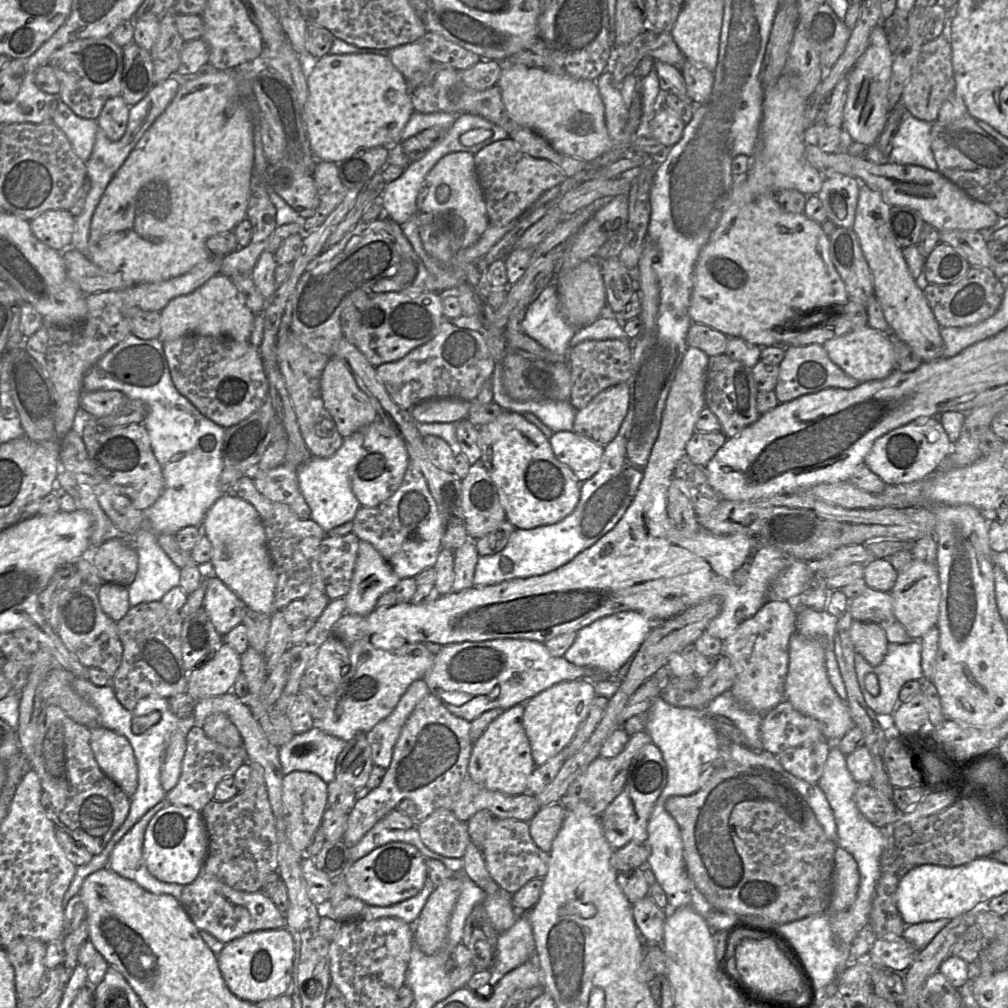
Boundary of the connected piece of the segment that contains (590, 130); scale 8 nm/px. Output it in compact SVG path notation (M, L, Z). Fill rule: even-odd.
M506 65L502 68L497 85L509 117L518 125L538 132L557 152L592 163L610 150L610 144L614 141L611 141L607 131L604 105L595 80L578 79L537 67Z

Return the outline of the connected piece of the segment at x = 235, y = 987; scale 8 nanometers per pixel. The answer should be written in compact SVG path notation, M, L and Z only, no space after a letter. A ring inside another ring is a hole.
M278 928L254 931L229 942L218 955L217 961L230 992L239 999L257 1003L291 991L294 957L291 933L286 928Z

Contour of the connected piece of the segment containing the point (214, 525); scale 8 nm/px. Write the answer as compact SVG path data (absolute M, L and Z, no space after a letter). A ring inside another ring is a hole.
M221 495L201 524L212 547L208 570L234 591L250 609L272 615L277 575L273 567L261 518L252 504L237 495Z

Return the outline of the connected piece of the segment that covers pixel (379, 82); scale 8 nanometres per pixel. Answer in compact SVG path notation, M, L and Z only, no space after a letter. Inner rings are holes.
M328 53L307 76L307 86L303 122L318 161L336 164L362 149L395 145L414 112L406 79L382 55Z

